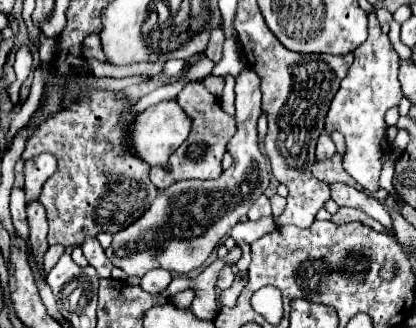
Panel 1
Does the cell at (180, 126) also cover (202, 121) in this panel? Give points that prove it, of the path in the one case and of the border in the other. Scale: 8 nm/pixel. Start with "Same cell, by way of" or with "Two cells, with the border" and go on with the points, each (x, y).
Two cells, with the border (176, 99), (181, 108), (188, 114), (188, 117), (192, 119), (191, 133), (183, 144)

